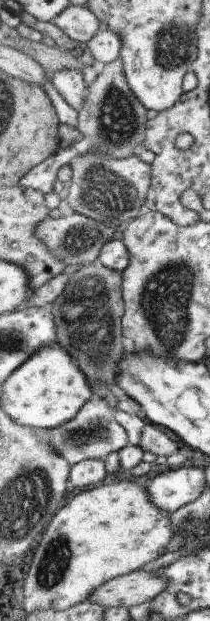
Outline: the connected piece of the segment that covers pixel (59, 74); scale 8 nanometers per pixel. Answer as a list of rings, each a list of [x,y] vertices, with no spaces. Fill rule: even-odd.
[[[67,68],[59,70],[53,74],[53,83],[64,101],[73,109],[78,111],[82,107],[88,95],[88,88],[86,89],[86,81],[81,70]]]

